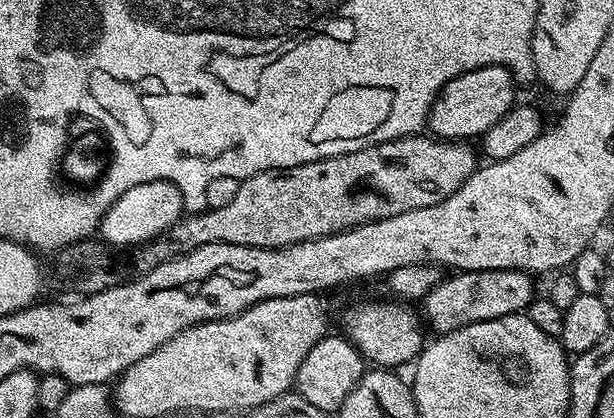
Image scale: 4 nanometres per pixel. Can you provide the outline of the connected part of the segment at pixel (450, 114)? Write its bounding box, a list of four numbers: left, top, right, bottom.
[428,67,515,140]

